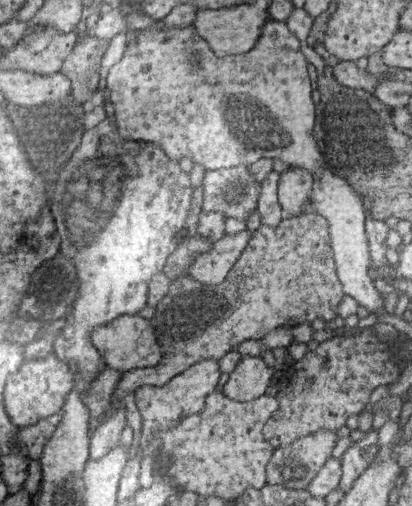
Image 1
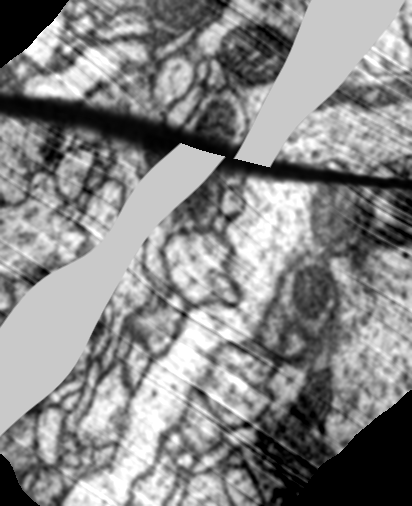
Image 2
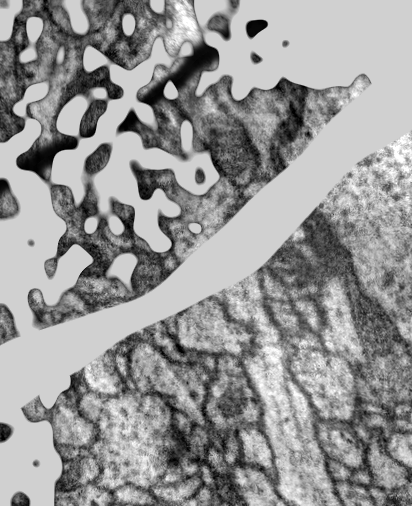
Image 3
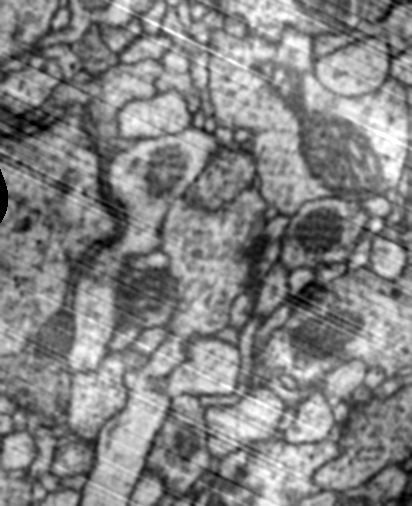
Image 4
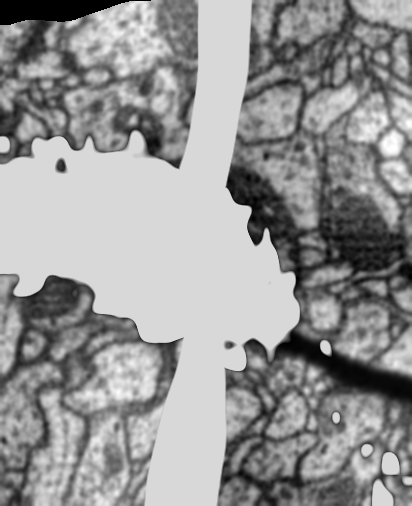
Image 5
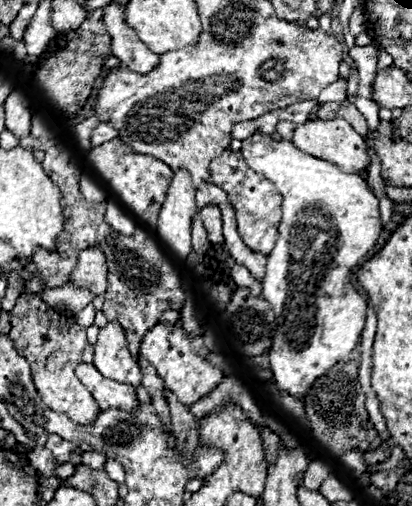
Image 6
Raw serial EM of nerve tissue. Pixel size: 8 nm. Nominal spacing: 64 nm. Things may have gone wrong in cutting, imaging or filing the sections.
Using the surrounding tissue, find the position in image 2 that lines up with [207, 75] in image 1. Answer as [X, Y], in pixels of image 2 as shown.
[360, 93]

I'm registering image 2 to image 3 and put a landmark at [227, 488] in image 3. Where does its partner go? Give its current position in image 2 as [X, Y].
[90, 386]

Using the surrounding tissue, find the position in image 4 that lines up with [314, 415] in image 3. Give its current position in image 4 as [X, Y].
[103, 437]

